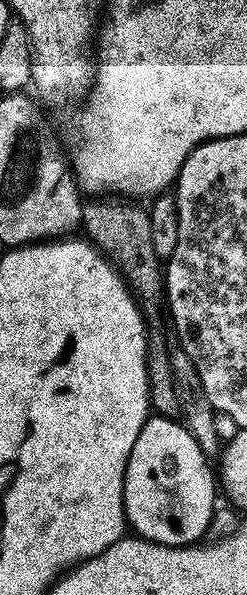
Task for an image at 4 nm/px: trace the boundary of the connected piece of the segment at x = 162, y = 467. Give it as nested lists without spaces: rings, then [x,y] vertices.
[[[154,414],[147,419],[140,430],[140,438],[136,438],[136,446],[132,446],[132,454],[128,458],[126,477],[124,478],[124,516],[130,524],[143,536],[143,541],[154,546],[167,548],[185,548],[199,543],[202,535],[209,533],[210,520],[213,518],[216,501],[216,476],[212,471],[211,461],[207,460],[197,445],[196,438],[185,426],[173,424],[162,414]]]

